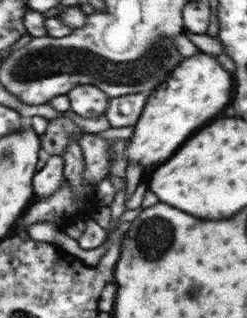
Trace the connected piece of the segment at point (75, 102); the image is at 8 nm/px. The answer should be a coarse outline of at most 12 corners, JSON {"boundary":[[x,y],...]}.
{"boundary":[[82,84],[66,94],[72,112],[100,118],[110,97]]}

